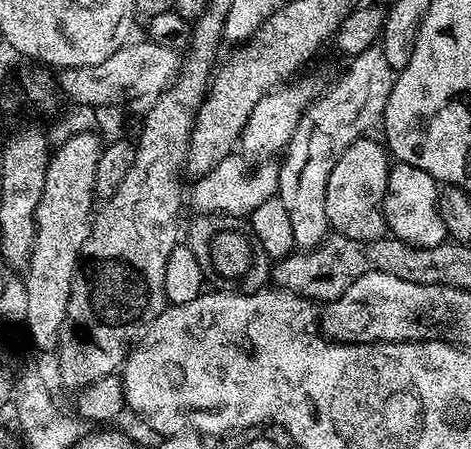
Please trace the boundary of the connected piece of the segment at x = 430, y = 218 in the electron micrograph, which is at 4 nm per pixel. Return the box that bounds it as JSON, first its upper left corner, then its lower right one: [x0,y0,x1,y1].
[381,161,447,248]

